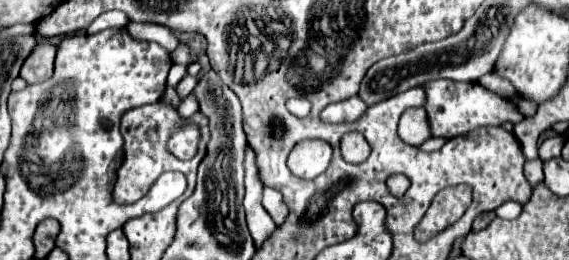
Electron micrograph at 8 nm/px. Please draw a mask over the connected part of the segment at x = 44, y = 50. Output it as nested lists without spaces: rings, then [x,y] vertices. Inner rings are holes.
[[[45,43],[37,45],[31,55],[25,59],[21,67],[21,77],[27,83],[41,83],[53,75],[53,61],[55,61],[55,45]]]

